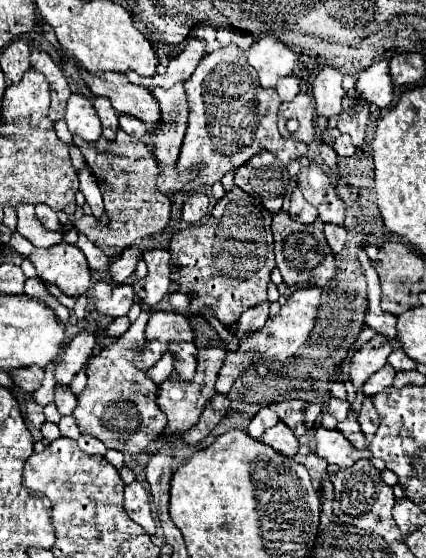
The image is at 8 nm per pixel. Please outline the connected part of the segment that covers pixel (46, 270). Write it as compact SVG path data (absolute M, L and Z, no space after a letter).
M58 243L48 249L36 249L30 255L36 275L56 285L64 295L80 297L90 287L90 267L84 253L68 243Z

